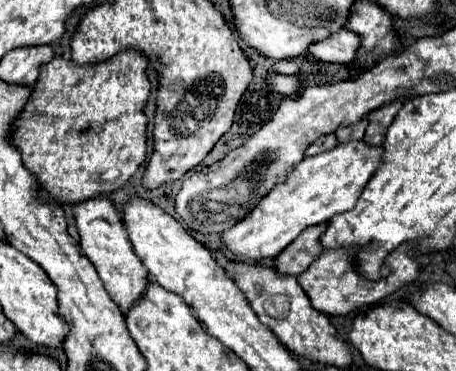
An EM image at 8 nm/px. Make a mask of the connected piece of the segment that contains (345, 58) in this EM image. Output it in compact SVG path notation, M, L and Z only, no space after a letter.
M340 29L336 35L330 35L328 39L322 39L320 43L312 43L308 47L308 53L316 57L318 61L330 61L330 63L350 63L356 57L356 51L360 47L360 37L352 31Z

